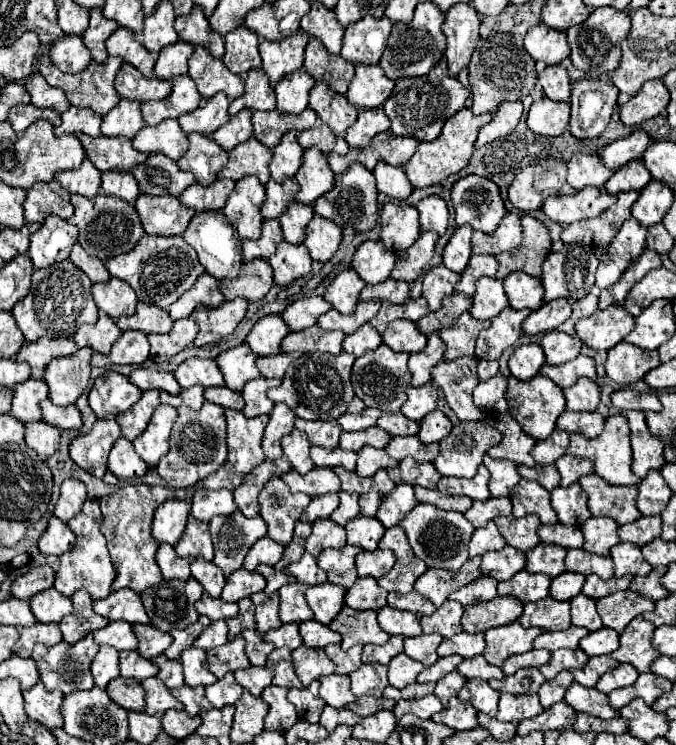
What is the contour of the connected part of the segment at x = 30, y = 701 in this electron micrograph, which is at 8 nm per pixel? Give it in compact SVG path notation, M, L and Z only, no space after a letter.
M39 681L35 687L23 691L25 699L25 713L45 725L47 729L63 727L63 713L61 713L61 703L63 703L63 693L61 691L47 691L43 683Z

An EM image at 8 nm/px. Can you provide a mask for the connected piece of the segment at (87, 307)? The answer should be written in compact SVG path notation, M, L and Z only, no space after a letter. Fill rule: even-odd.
M71 261L55 263L33 273L31 291L25 299L21 299L13 307L13 317L17 327L23 331L27 341L37 341L41 337L73 339L75 331L85 323L97 323L97 305L91 297L91 281L89 277L77 269Z

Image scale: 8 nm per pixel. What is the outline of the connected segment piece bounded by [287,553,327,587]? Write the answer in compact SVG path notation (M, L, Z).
M303 555L303 559L299 563L293 563L287 567L287 573L293 575L299 583L305 583L307 587L313 587L313 585L319 585L319 583L325 583L327 577L325 577L325 571L317 565L315 557L313 555Z

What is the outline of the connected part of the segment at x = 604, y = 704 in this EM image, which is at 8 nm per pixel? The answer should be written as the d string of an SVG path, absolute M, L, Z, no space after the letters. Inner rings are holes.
M573 683L565 693L565 703L569 703L577 713L587 713L601 719L611 719L617 711L611 707L609 697L597 689L587 689L579 683Z

